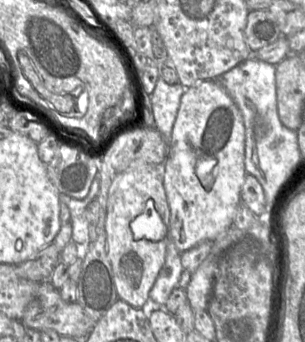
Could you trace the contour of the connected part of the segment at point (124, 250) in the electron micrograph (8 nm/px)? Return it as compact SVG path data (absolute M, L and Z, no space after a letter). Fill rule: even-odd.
M132 166L120 175L109 191L105 220L107 254L113 272L118 298L135 308L141 308L164 265L166 247L171 239L170 208L163 177L155 166Z

